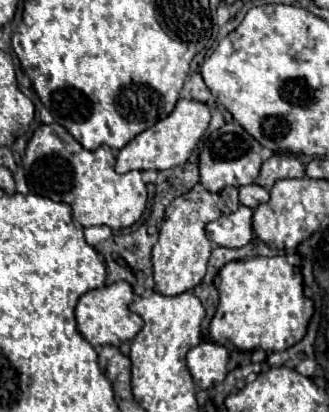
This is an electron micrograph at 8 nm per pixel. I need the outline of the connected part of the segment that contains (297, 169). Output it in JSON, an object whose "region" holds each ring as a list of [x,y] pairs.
{"region":[[[274,154],[270,160],[262,164],[258,184],[266,190],[272,188],[272,184],[280,178],[304,178],[304,166],[298,158],[290,154]]]}

